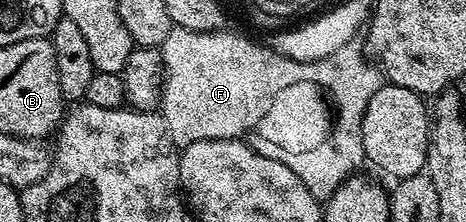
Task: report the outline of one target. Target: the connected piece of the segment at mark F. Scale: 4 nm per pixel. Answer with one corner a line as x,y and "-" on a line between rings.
174,29
167,35
167,39
160,45
161,58
165,60
165,80
163,82
163,92
159,112
165,118
169,128
169,138
178,147
184,147
196,141
210,141
211,139
231,139
232,141
244,141
259,155
267,155
267,159
275,159
283,163
283,167
291,167
299,179
303,179
303,187
311,191
311,195
318,201
324,203
336,191
340,185
349,177
358,172
360,165
366,164
365,152
363,151
363,111
367,111
367,103
371,95
383,83
382,74
376,64
371,63
366,50
357,46
357,43
350,43
339,47
333,54
327,55
313,62
297,62
291,58
279,55
275,50
270,49
268,44
252,41
249,37
240,37
237,33
225,33
226,31
214,31
212,33
200,33
190,29

